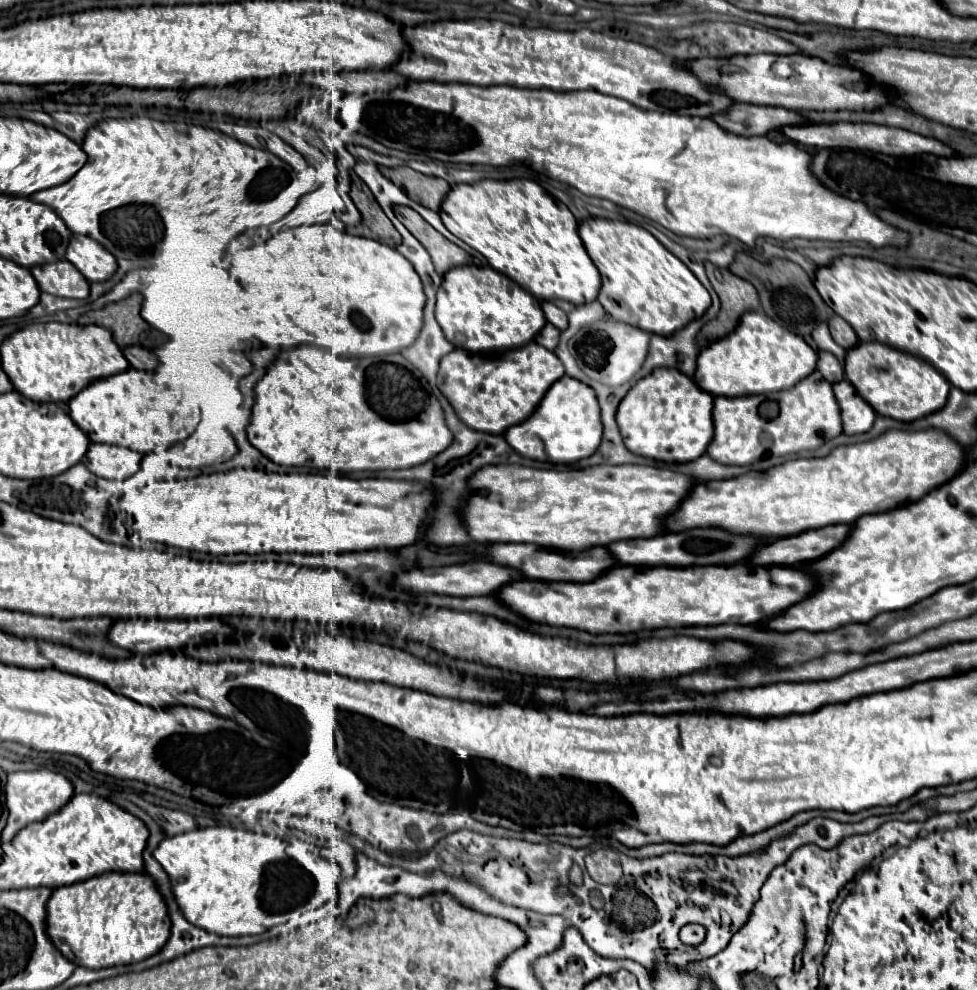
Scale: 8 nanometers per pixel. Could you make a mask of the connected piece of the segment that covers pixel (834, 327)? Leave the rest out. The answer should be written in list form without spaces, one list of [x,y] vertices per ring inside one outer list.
[[[833,316],[833,318],[829,320],[829,330],[831,330],[833,340],[835,340],[839,346],[843,346],[845,350],[853,348],[853,346],[859,342],[855,330],[853,330],[843,318],[839,318],[839,316]]]

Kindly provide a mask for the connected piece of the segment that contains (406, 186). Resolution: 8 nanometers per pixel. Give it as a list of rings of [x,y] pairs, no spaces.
[[[379,166],[379,172],[383,172],[383,176],[387,176],[395,186],[403,188],[403,192],[407,192],[407,196],[411,200],[415,200],[435,212],[439,212],[441,200],[449,192],[449,184],[443,178],[419,174],[419,172],[411,170],[409,166],[399,166],[399,168]]]

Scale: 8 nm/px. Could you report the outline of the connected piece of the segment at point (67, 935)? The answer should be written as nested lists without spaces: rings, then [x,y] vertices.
[[[107,872],[53,890],[47,902],[47,936],[73,964],[91,970],[131,964],[153,956],[169,938],[171,920],[153,880],[143,874]]]

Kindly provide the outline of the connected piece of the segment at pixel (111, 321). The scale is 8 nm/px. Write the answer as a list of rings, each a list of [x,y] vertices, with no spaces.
[[[131,294],[129,298],[107,304],[101,310],[85,312],[83,316],[79,316],[77,322],[79,324],[97,324],[97,326],[111,330],[119,348],[141,344],[145,334],[151,330],[149,324],[139,314],[141,302],[143,302],[141,294]]]

